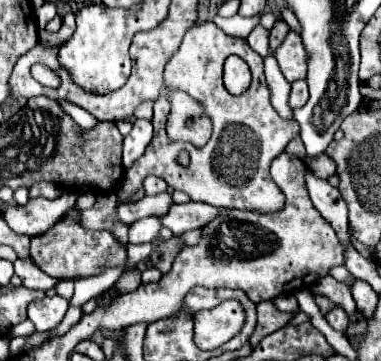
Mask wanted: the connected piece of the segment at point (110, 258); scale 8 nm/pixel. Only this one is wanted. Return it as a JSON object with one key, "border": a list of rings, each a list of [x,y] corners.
{"border":[[[69,211],[69,215],[63,215],[63,219],[55,223],[47,233],[31,239],[31,259],[41,271],[57,279],[79,279],[99,275],[111,267],[123,267],[127,273],[137,269],[129,267],[127,247],[121,241],[117,241],[113,233],[87,231],[75,219],[77,217],[73,217],[73,211]]]}

